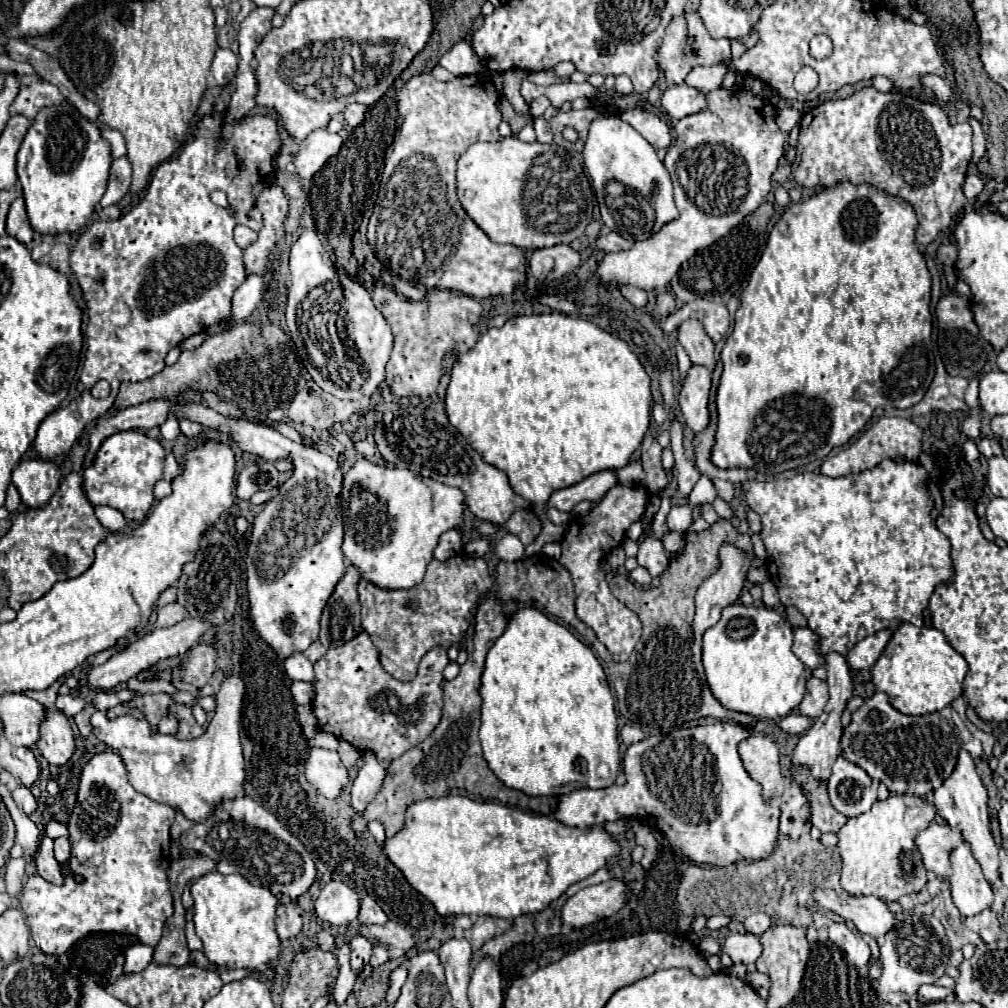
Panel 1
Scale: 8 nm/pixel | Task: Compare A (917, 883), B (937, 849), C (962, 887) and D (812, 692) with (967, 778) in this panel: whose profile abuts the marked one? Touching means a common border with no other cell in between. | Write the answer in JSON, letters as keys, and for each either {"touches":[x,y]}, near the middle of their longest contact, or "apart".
{"A":{"touches":[934,806]},"B":{"touches":[955,828]},"C":{"touches":[978,863]},"D":"apart"}

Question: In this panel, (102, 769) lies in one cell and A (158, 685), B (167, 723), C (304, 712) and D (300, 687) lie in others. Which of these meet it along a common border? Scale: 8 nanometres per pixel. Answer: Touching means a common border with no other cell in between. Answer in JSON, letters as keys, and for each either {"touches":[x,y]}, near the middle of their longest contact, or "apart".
{"A":"apart","B":"apart","C":"apart","D":"apart"}

